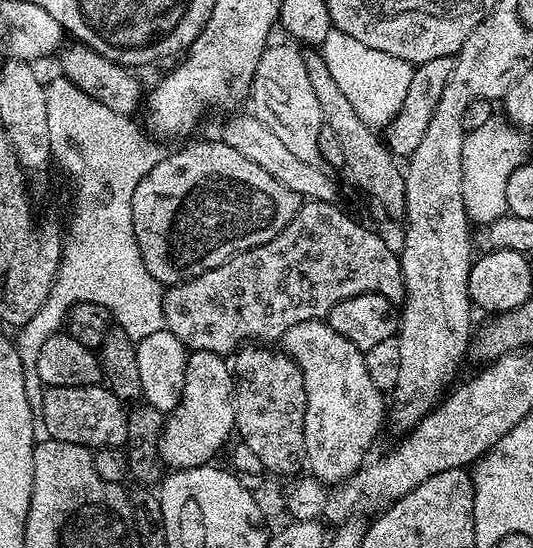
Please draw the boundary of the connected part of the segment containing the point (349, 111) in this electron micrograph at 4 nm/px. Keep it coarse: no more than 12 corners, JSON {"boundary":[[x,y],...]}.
{"boundary":[[304,55],[322,123],[354,184],[404,219],[402,163],[355,112],[324,56]]}

